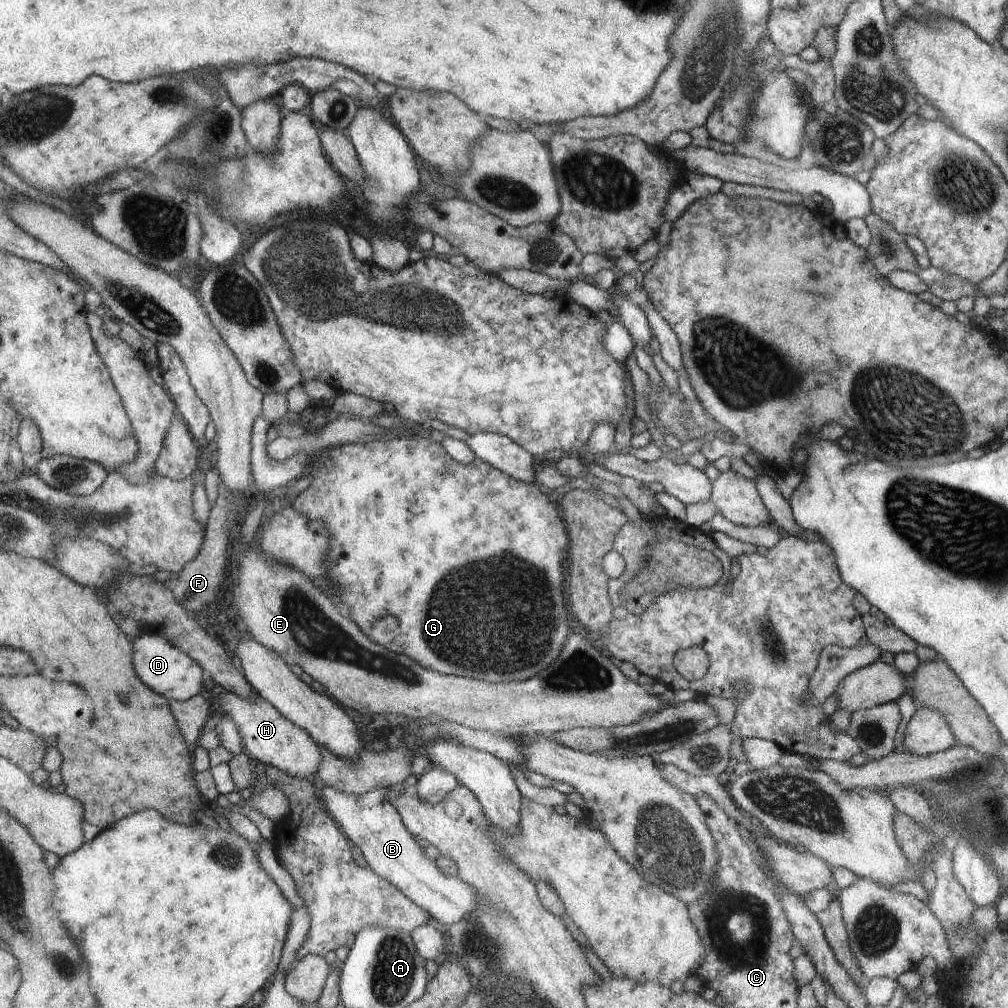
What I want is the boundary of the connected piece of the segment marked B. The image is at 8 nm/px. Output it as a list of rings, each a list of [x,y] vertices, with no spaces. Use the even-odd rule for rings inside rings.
[[[324,787],[320,792],[326,810],[376,874],[401,890],[406,898],[422,907],[440,924],[447,927],[461,921],[477,905],[475,890],[460,877],[445,875],[436,861],[425,854],[425,844],[410,834],[400,813],[387,797],[390,788],[376,789],[362,796],[349,795],[330,787]]]

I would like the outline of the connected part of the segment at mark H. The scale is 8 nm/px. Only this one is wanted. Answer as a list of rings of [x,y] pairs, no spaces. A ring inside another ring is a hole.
[[[224,689],[220,703],[220,716],[226,716],[237,724],[244,749],[251,758],[266,765],[272,765],[291,777],[308,779],[316,774],[322,762],[319,746],[299,726],[286,720],[276,708],[260,695],[255,694],[247,700]]]

